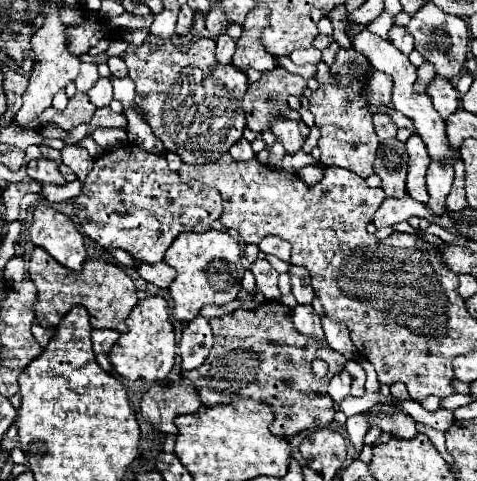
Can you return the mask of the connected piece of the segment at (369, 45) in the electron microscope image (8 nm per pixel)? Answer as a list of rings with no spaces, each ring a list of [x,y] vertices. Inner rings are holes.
[[[343,19],[343,25],[345,25],[345,33],[351,37],[353,47],[355,47],[359,53],[363,53],[375,69],[379,69],[379,71],[391,75],[391,79],[393,79],[393,99],[391,99],[393,109],[401,111],[403,115],[407,115],[407,117],[411,117],[411,119],[415,121],[417,133],[419,133],[421,139],[425,141],[427,151],[429,151],[429,157],[431,157],[433,161],[441,163],[441,165],[455,165],[459,157],[457,157],[457,149],[453,149],[451,143],[449,143],[447,125],[445,125],[445,121],[439,117],[439,113],[435,111],[435,107],[433,107],[433,103],[431,103],[431,97],[429,97],[427,93],[417,93],[417,91],[413,89],[413,83],[415,83],[417,75],[415,75],[415,67],[411,65],[411,61],[407,59],[407,55],[403,55],[399,49],[395,49],[389,41],[383,41],[379,35],[373,35],[367,27],[363,27],[359,33],[351,35],[351,29],[359,27],[359,25],[357,25],[355,21],[351,21],[351,19]]]

